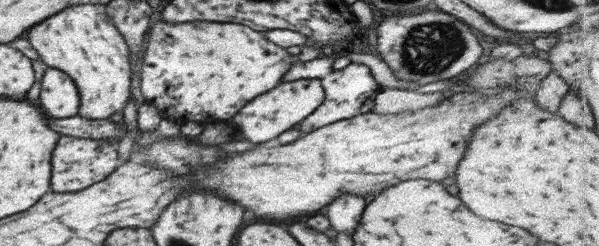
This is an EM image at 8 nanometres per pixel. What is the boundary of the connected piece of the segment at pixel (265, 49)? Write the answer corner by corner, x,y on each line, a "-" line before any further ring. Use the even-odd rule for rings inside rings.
158,20
146,35
139,88
145,104
154,106
161,118
207,116
193,122
231,118
243,104
271,90
293,61
313,60
319,51
300,46
296,56
275,46
241,24
163,24

